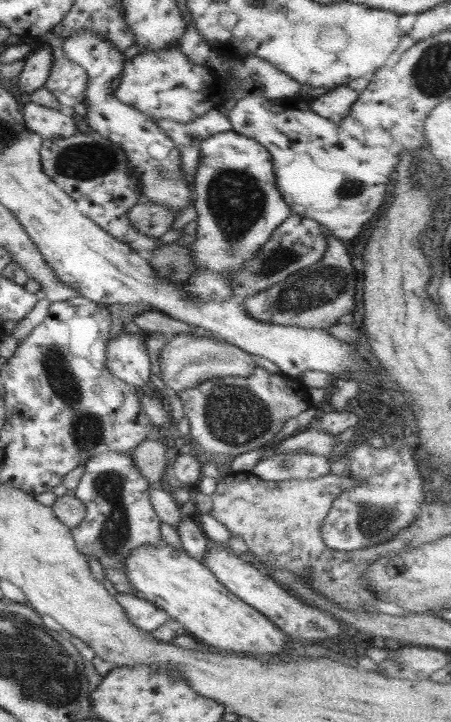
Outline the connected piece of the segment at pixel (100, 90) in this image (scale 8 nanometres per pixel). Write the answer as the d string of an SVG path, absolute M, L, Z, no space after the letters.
M76 29L72 31L62 42L64 56L72 62L79 64L87 72L88 86L86 86L87 107L85 120L96 133L100 133L106 140L118 143L128 157L128 165L134 167L135 174L140 178L143 196L155 204L167 206L175 214L182 211L190 197L194 195L192 187L185 182L185 176L181 174L182 162L180 162L180 150L172 142L172 138L166 136L166 132L158 126L157 122L142 114L140 110L130 108L113 96L110 88L114 80L126 62L123 51L118 49L112 41L98 35L92 29Z

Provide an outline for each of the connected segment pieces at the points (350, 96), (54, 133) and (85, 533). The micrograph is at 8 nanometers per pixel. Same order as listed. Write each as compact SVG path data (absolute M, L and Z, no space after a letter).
M336 85L334 90L311 99L309 108L332 122L342 122L351 112L353 104L358 100L358 94L347 85Z
M30 101L22 105L24 123L30 131L43 139L70 137L78 132L76 117L66 116L60 109L52 109Z
M116 451L98 454L85 462L85 474L76 489L76 498L86 505L86 516L80 524L70 528L78 551L86 558L96 556L102 565L106 578L117 591L138 595L130 578L126 576L124 561L130 551L140 545L158 545L161 540L160 524L152 501L152 484L142 476L129 454L117 454Z

